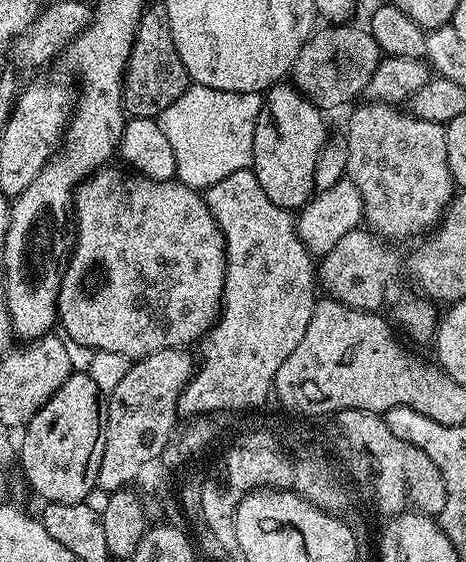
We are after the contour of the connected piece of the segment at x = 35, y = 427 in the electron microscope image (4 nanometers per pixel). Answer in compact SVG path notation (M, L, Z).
M71 373L68 381L30 418L20 439L20 463L30 487L46 503L80 503L98 487L100 457L104 457L106 412L104 394L86 373Z

